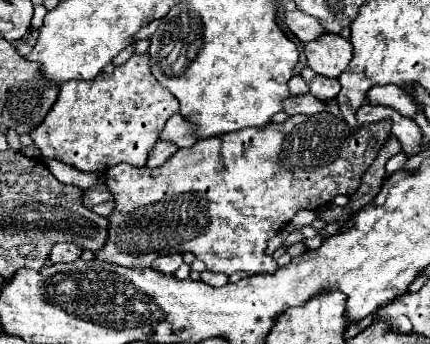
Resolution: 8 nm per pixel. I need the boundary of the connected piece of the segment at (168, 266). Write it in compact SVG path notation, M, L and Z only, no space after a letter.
M174 253L174 255L158 257L158 259L152 263L152 269L160 271L160 273L164 273L164 275L172 275L180 265L182 265L182 255L180 255L180 253Z

